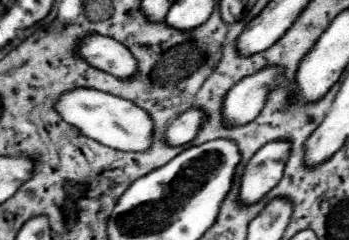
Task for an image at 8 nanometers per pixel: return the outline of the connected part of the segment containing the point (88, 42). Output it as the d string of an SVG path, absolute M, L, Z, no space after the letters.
M89 35L79 43L79 55L93 67L111 73L119 79L137 75L137 61L131 51L119 41L103 35Z

